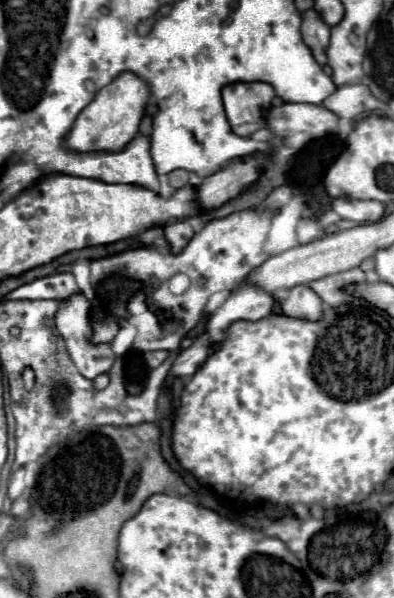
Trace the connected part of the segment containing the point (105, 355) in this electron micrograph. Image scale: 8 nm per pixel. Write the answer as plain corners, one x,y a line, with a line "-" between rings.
73,294
71,298
67,298
65,302
61,302
61,308
55,316
55,322
57,322
57,330
59,334
63,336
65,340
65,346
67,346
67,352
71,356
71,360
75,362
77,370
85,376
85,378
95,378
103,372
109,372
109,368
113,366
115,362
115,354
111,350
111,344
93,344
91,342
91,336
93,336
93,328
91,328
91,316
89,316
89,300
83,296
83,294

